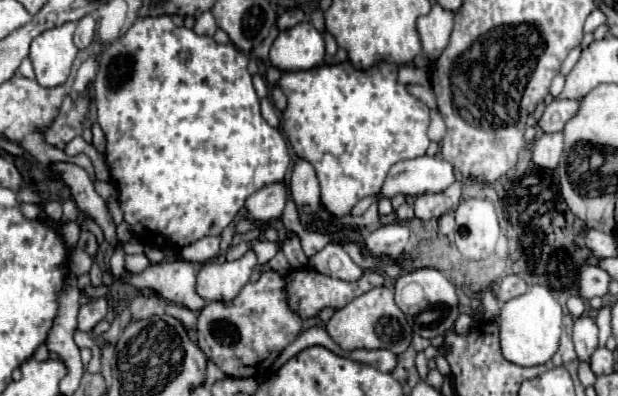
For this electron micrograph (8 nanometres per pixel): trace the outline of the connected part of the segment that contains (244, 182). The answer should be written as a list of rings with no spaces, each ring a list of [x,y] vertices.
[[[168,16],[160,18],[138,18],[136,24],[118,40],[114,40],[100,60],[100,74],[94,84],[96,108],[98,108],[98,124],[106,134],[106,162],[110,166],[110,174],[120,192],[120,208],[124,212],[124,220],[132,226],[132,234],[144,246],[168,246],[168,248],[184,248],[204,236],[220,236],[222,230],[234,220],[238,210],[244,206],[244,200],[274,182],[284,182],[284,176],[290,166],[290,150],[280,134],[280,130],[272,128],[260,114],[260,98],[252,86],[252,76],[248,74],[248,58],[236,50],[232,44],[216,44],[210,36],[198,36],[194,30],[178,28]]]

